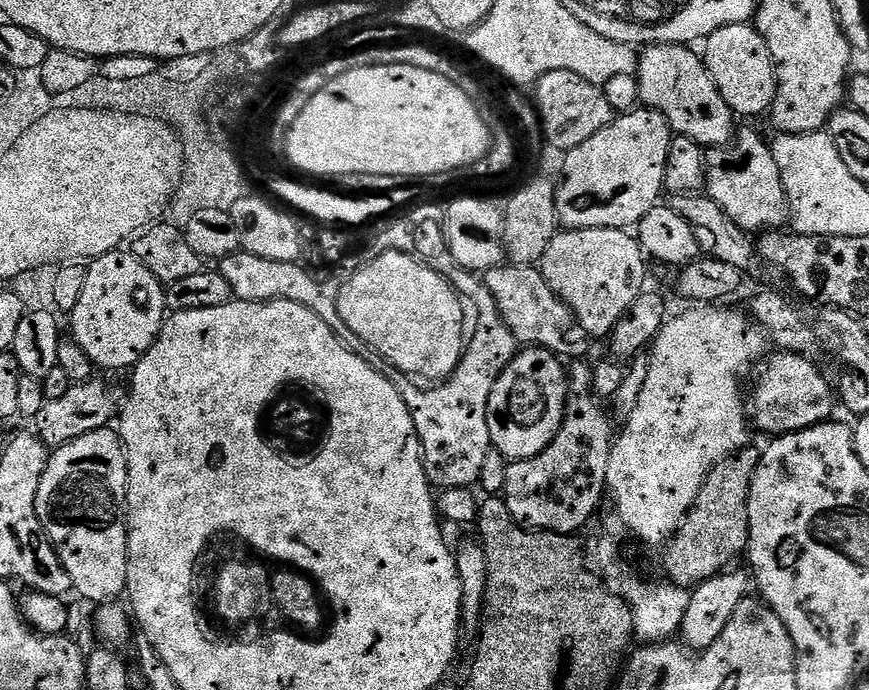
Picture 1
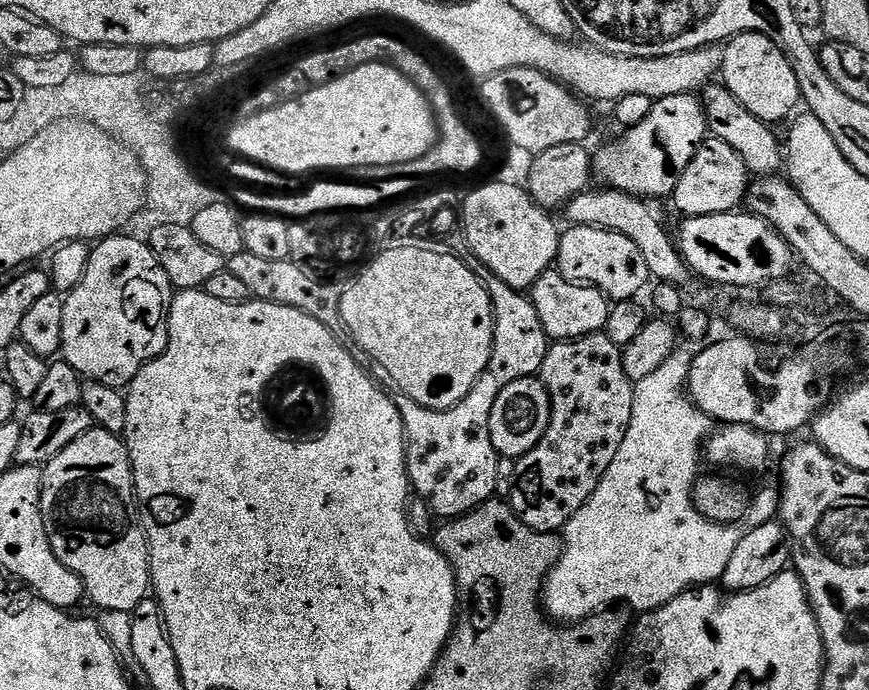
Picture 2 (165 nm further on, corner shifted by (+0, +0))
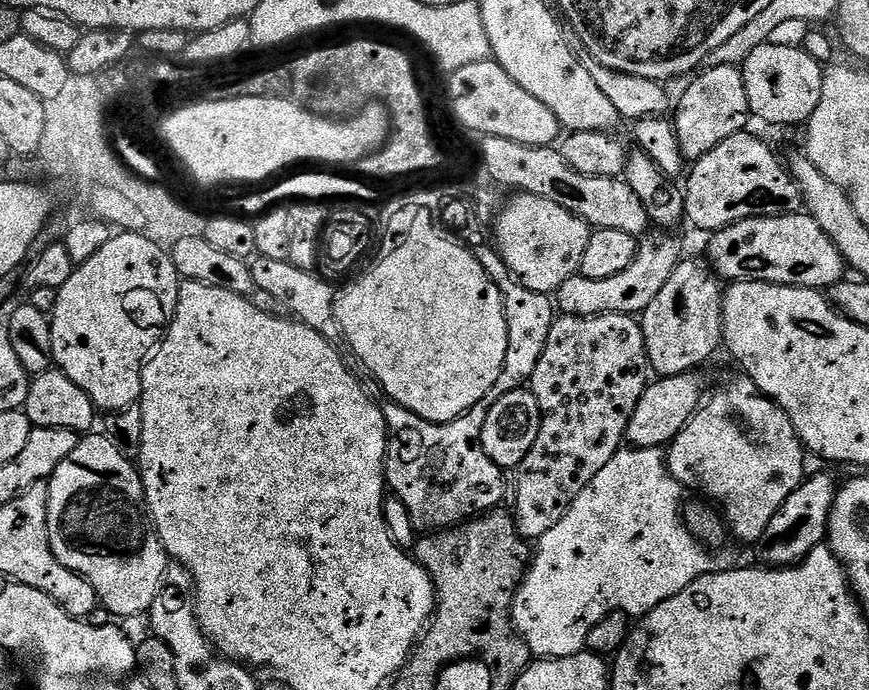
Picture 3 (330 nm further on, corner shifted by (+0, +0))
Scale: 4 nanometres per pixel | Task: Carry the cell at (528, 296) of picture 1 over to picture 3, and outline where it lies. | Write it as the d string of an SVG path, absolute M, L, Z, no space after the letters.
M652 230L636 245L636 257L626 270L613 274L611 278L586 278L579 274L566 278L554 294L554 303L566 316L597 316L598 314L626 314L636 316L654 302L654 297L666 286L670 274L682 259L680 240L668 230Z

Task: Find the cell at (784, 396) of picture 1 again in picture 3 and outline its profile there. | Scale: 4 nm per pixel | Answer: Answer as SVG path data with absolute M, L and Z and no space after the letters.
M693 370L677 376L661 376L653 379L642 394L642 398L638 398L634 414L630 414L630 422L624 435L625 441L634 448L663 449L671 445L705 399L704 380L699 374L699 371Z

